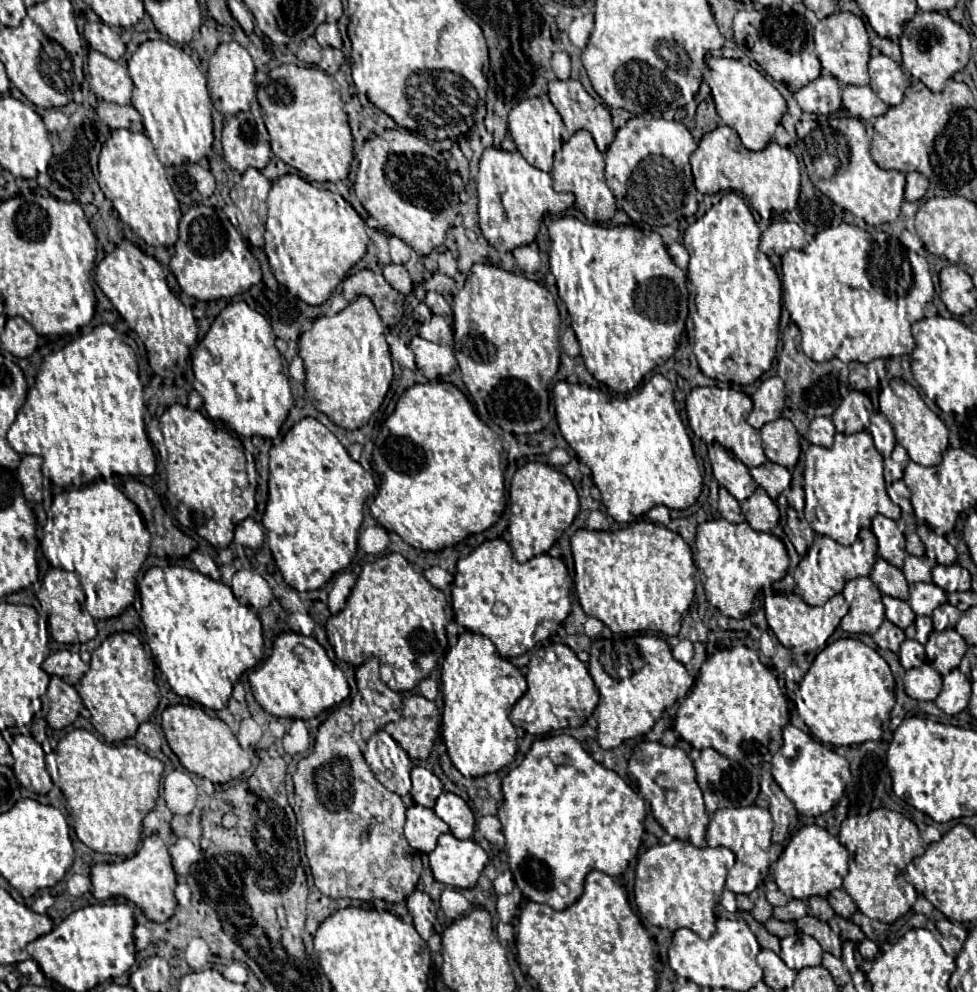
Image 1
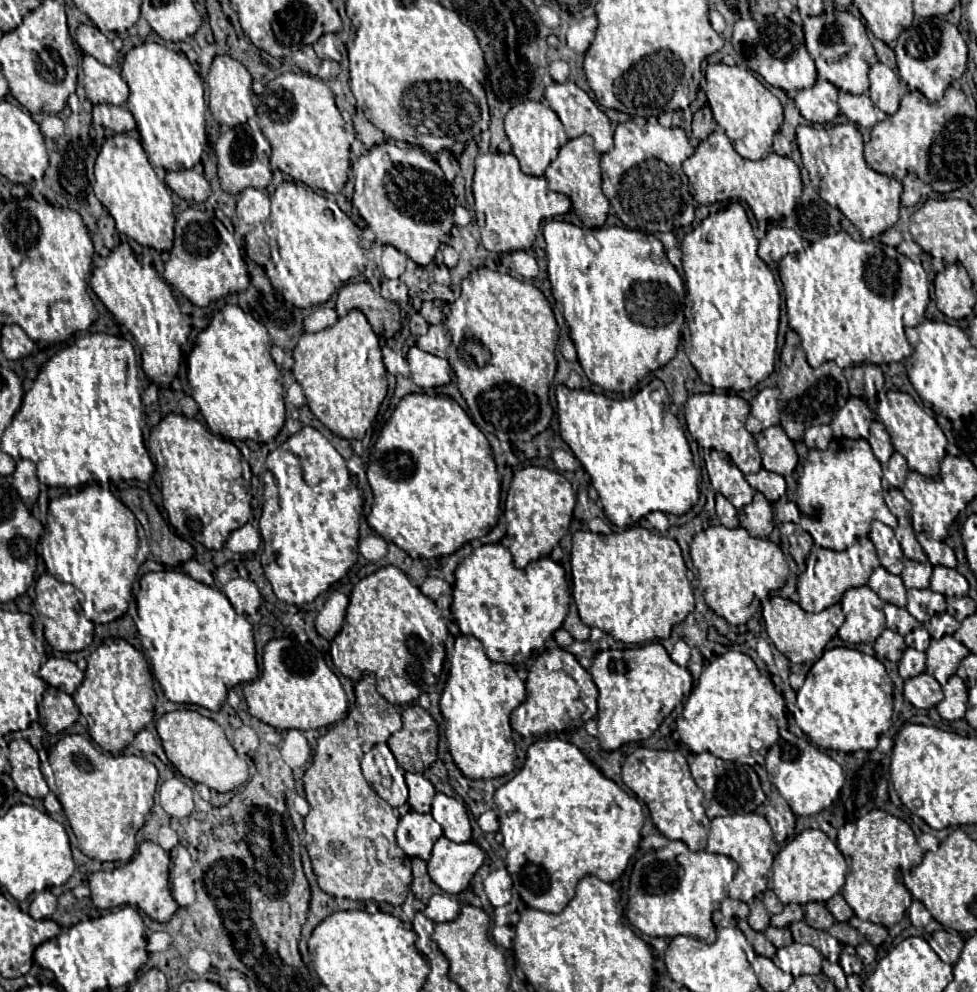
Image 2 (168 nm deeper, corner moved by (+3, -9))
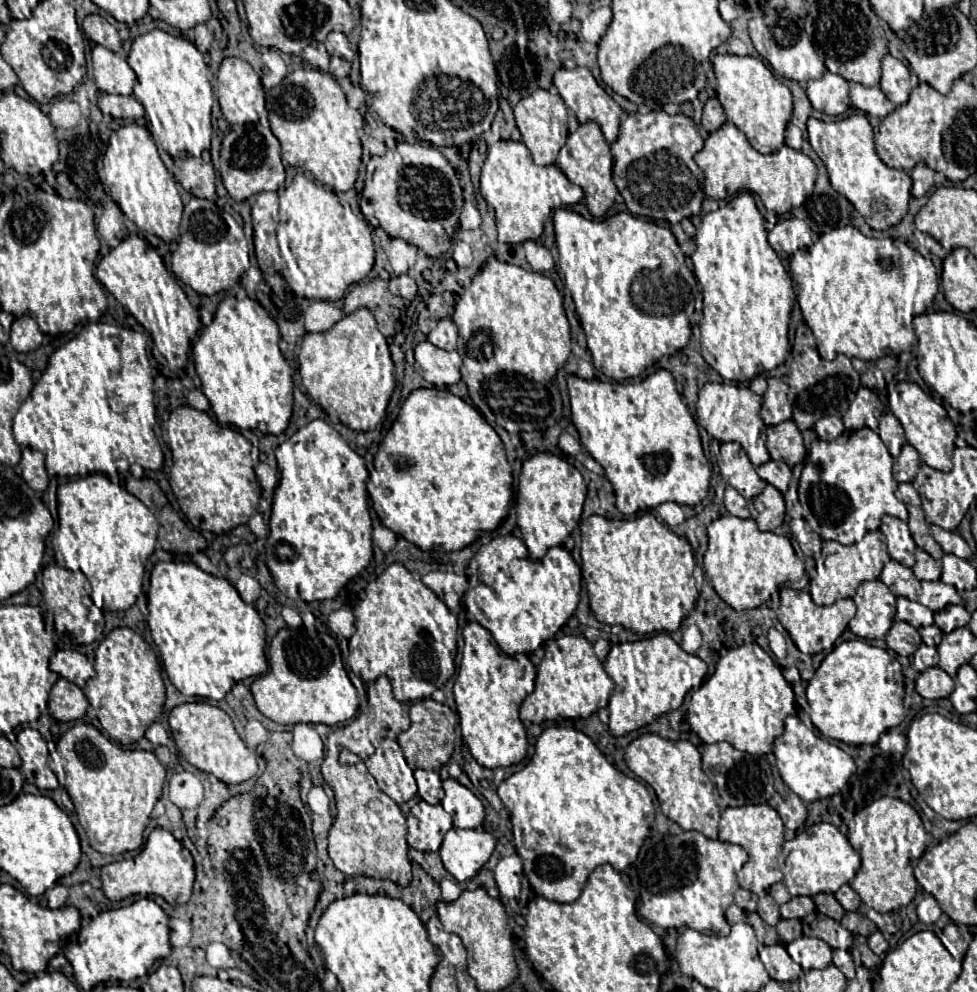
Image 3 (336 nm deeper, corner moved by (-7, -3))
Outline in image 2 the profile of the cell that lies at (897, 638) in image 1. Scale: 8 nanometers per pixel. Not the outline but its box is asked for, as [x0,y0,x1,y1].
[874,630,906,662]

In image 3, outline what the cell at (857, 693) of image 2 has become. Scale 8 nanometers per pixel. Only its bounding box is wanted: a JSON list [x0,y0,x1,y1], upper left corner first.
[806,640,904,745]

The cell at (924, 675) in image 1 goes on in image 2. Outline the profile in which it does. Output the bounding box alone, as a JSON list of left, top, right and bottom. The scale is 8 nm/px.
[904,672,942,708]

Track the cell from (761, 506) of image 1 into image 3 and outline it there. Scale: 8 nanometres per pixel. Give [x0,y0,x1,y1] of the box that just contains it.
[748,484,786,530]

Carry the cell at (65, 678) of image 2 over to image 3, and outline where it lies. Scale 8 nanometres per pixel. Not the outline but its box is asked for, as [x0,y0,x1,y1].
[50,650,94,688]

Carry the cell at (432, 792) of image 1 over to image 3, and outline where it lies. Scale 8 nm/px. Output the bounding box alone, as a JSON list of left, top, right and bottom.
[414,770,444,804]

